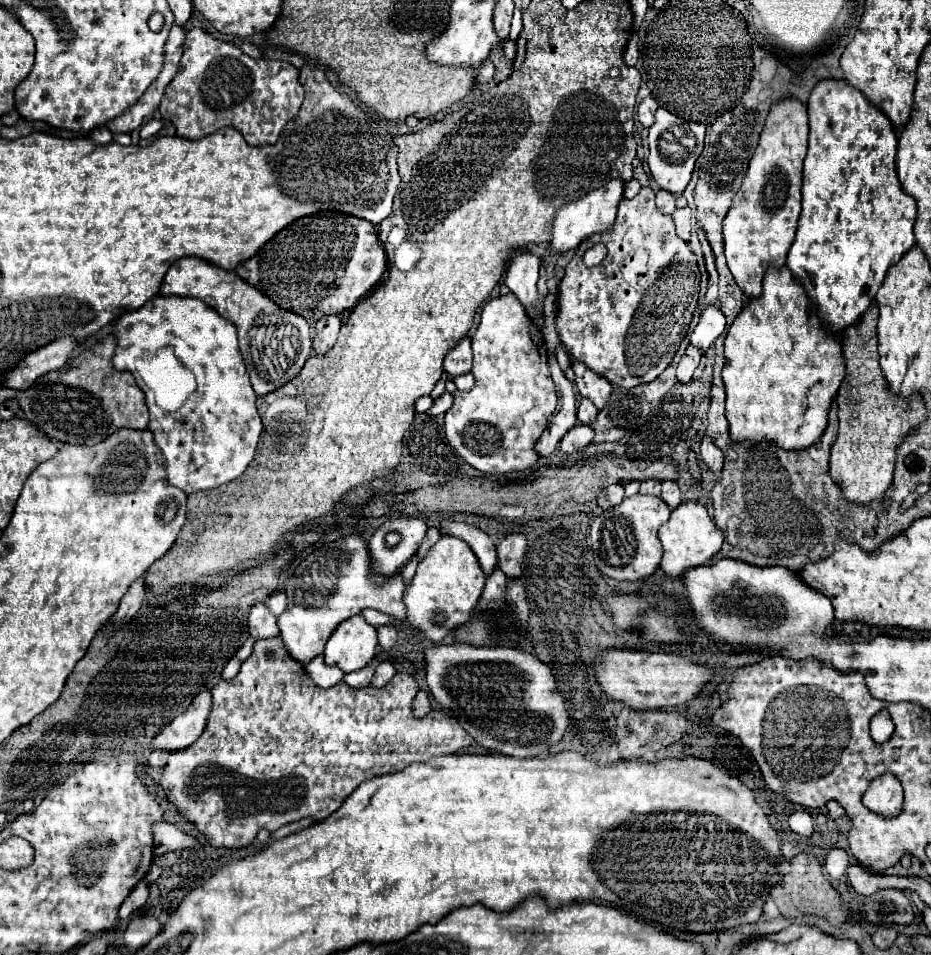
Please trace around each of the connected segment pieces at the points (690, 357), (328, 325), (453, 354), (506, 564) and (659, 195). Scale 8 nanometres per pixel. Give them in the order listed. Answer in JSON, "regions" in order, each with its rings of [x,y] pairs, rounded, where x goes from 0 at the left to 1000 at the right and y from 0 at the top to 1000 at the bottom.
{"regions":[[[[739,362],[739,364],[737,364],[737,369],[735,369],[735,373],[733,373],[733,377],[730,377],[728,385],[726,385],[726,396],[728,396],[728,400],[737,402],[737,400],[743,398],[743,392],[745,392],[745,387],[748,387],[752,375],[754,375],[754,371],[752,371],[745,362]]],[[[346,331],[342,337],[339,337],[339,352],[337,352],[337,366],[342,371],[350,371],[352,364],[359,362],[359,358],[363,356],[363,350],[365,350],[365,343],[367,343],[367,337],[363,331]]],[[[498,352],[477,375],[477,387],[483,394],[494,394],[505,390],[507,385],[507,364],[505,364],[505,354]]],[[[548,559],[535,570],[535,593],[546,603],[546,607],[559,605],[563,578],[565,578],[565,563],[561,559]]],[[[707,199],[707,201],[705,201],[705,216],[707,216],[707,220],[709,220],[711,224],[722,224],[722,222],[726,220],[726,216],[724,216],[724,205],[722,205],[720,201],[715,201],[715,199]]]]}

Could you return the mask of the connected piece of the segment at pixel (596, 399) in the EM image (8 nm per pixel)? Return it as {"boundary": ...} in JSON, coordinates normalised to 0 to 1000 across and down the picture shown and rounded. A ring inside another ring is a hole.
{"boundary":[[[614,379],[614,387],[619,392],[619,406],[621,406],[621,410],[627,417],[636,419],[642,429],[647,429],[651,425],[651,419],[653,419],[655,410],[657,410],[655,400],[649,394],[636,390],[634,385],[629,385],[627,381],[621,381],[621,379]]]}

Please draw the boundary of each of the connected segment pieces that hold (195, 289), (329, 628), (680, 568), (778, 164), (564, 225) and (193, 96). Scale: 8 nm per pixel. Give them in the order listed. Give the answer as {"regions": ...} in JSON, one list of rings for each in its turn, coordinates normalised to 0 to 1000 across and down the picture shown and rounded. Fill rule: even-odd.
{"regions":[[[[202,268],[187,274],[176,289],[172,308],[217,314],[253,341],[262,381],[271,396],[271,404],[279,415],[290,413],[316,398],[335,369],[333,341],[324,331],[303,325],[290,312],[281,310],[281,306],[277,306],[273,299],[253,289],[253,285],[238,283],[223,272]]],[[[376,559],[352,568],[322,588],[307,612],[309,635],[299,645],[301,666],[316,691],[329,695],[329,691],[346,685],[359,658],[367,649],[374,649],[393,637],[432,647],[434,605],[430,601],[421,601],[412,609],[402,609],[397,593],[400,582],[393,565],[387,559]]],[[[733,526],[726,534],[722,534],[720,545],[709,553],[707,561],[713,572],[709,595],[718,603],[733,603],[733,599],[739,595],[756,593],[778,568],[778,559],[769,553],[767,545],[760,540],[760,534],[750,526]]],[[[840,105],[840,109],[831,109],[827,121],[823,126],[823,134],[814,147],[814,155],[803,172],[799,191],[795,201],[788,205],[788,212],[778,228],[778,262],[782,281],[795,304],[801,304],[801,310],[814,312],[818,306],[818,291],[827,279],[838,281],[844,274],[846,262],[851,258],[855,235],[859,226],[859,197],[861,197],[861,172],[868,159],[868,121],[866,111],[857,105]]],[[[660,186],[651,195],[647,195],[638,201],[629,203],[627,207],[619,209],[619,212],[612,212],[606,218],[602,218],[597,228],[595,228],[591,258],[597,264],[608,264],[612,260],[619,260],[629,247],[647,245],[647,243],[655,241],[660,237],[660,230],[662,230],[662,220],[664,220],[664,212],[668,209],[668,201],[670,201],[670,191]]],[[[206,29],[202,31],[198,42],[198,57],[191,69],[191,77],[180,88],[170,119],[172,124],[178,124],[189,132],[189,140],[193,145],[213,147],[241,132],[249,132],[256,138],[260,138],[262,147],[269,153],[281,153],[281,151],[296,151],[299,142],[303,140],[303,134],[307,134],[309,128],[320,124],[324,105],[327,105],[327,92],[320,84],[320,73],[314,67],[303,63],[273,63],[266,57],[262,57],[253,46],[238,44],[228,36],[219,34],[217,29]]]]}

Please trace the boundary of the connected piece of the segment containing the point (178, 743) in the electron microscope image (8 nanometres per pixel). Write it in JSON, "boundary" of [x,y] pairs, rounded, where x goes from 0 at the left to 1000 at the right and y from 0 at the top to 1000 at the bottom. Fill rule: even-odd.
{"boundary":[[[219,720],[191,752],[187,752],[180,760],[174,762],[174,766],[163,777],[163,783],[195,785],[204,781],[219,766],[226,746],[228,746],[228,725],[226,720]]]}

